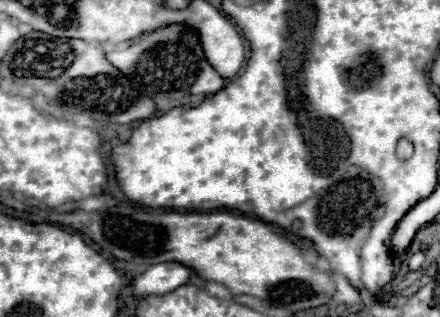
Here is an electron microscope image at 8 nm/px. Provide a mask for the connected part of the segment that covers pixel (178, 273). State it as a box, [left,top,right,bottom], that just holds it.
[131,262,191,296]

